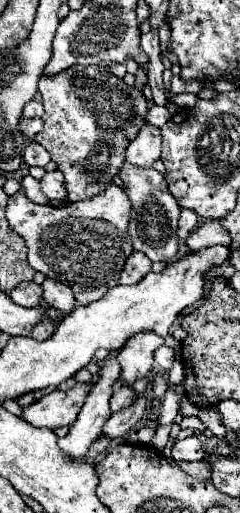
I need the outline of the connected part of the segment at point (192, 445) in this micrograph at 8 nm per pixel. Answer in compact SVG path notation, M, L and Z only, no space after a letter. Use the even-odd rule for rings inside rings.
M196 436L184 438L184 440L176 440L174 448L172 448L172 464L178 464L182 460L186 462L196 462L196 460L204 460L206 452L202 450L202 444Z

